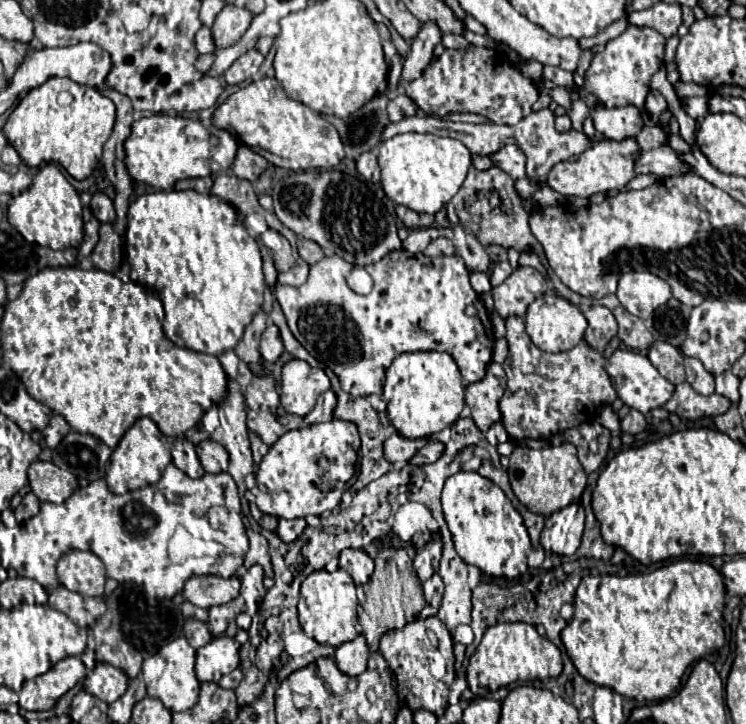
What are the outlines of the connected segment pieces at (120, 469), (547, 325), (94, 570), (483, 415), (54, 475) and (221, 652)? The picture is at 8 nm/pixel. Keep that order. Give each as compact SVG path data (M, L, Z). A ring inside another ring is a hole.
M142 417L126 431L122 441L112 451L110 469L106 473L108 489L112 493L122 495L122 493L146 487L146 485L154 485L170 461L172 461L172 457L170 457L170 449L164 443L164 435L160 433L160 429L156 427L156 423L152 419Z
M544 293L540 299L534 299L534 303L530 303L524 323L526 323L526 333L530 335L532 343L538 349L550 351L550 353L570 351L572 347L576 347L582 341L584 331L588 327L586 317L582 315L582 311L576 305L572 305L570 301L566 301L560 295L552 295L552 293Z
M70 551L58 561L58 581L70 591L96 597L104 595L106 569L92 551Z
M494 361L486 367L486 375L482 381L470 383L466 387L466 405L472 409L472 419L482 433L486 433L492 423L502 419L498 411L498 399L502 397L504 389L506 373L502 365Z
M34 461L28 467L28 485L40 501L50 503L64 503L78 489L78 481L70 471L46 461Z
M228 635L214 637L208 645L196 649L196 677L200 681L216 681L218 673L226 675L238 665L238 643Z

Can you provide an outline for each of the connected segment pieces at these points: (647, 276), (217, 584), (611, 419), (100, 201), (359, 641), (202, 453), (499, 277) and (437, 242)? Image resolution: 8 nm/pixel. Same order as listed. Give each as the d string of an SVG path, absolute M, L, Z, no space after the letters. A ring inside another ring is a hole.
M630 271L620 275L616 297L628 313L646 319L672 295L670 287L666 287L666 283L662 283L662 279L658 279L656 275L648 271Z
M206 575L206 577L192 577L184 583L182 595L186 601L210 609L214 605L224 605L230 599L238 597L240 591L240 581L236 577L216 577L216 575Z
M604 405L604 407L600 409L598 421L600 421L606 429L610 429L612 435L620 435L620 431L618 431L618 415L612 411L610 405Z
M94 193L94 195L92 195L90 209L92 209L94 217L96 217L100 223L114 223L114 219L116 219L116 211L114 211L112 199L110 199L108 195L104 195L104 193Z
M358 635L356 639L348 641L348 643L342 643L338 649L336 649L336 655L334 655L334 661L336 661L336 667L344 673L344 675L350 675L350 677L356 677L360 673L366 671L366 661L368 661L368 647L366 647L366 639L362 635Z
M204 439L196 445L196 453L198 453L198 459L200 459L206 473L226 471L228 455L220 443L214 443L212 439Z
M504 261L504 263L496 263L496 265L494 265L494 269L492 269L492 275L490 275L492 285L496 287L496 285L498 285L498 283L502 283L510 273L512 273L512 267L510 267L510 263L508 263L508 261Z
M440 237L440 239L434 239L434 241L424 249L424 255L428 255L428 257L454 255L454 245L452 245L452 241L450 241L450 239Z

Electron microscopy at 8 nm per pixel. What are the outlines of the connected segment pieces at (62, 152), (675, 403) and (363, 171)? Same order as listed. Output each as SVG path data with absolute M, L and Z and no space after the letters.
M52 77L52 79L44 81L40 87L30 89L20 99L16 109L10 113L8 121L4 123L2 133L8 139L8 143L18 151L18 155L22 157L22 161L28 167L38 167L42 163L54 161L54 163L62 165L74 179L82 181L94 171L96 163L100 161L102 145L106 143L106 139L110 137L112 127L114 127L114 117L116 117L114 103L108 97L104 97L98 89L88 87L88 85L80 85L68 77L64 77L64 79Z
M680 383L676 385L672 399L664 403L662 407L684 419L702 419L702 417L712 417L728 411L730 401L718 393L712 393L708 397L698 395L690 387L690 383Z
M372 151L362 153L362 155L358 157L356 169L358 169L358 173L360 173L364 179L368 179L368 181L372 181L372 183L380 183L380 167L378 167L378 159L376 159L376 155L374 155Z

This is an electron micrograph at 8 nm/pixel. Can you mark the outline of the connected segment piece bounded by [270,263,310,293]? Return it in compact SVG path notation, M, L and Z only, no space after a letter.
M298 263L298 265L294 265L290 271L278 273L276 283L274 283L274 287L272 287L270 291L274 293L274 289L276 289L278 285L292 285L292 287L302 285L302 283L306 281L306 277L308 277L308 269L310 269L310 267L308 267L306 263Z

